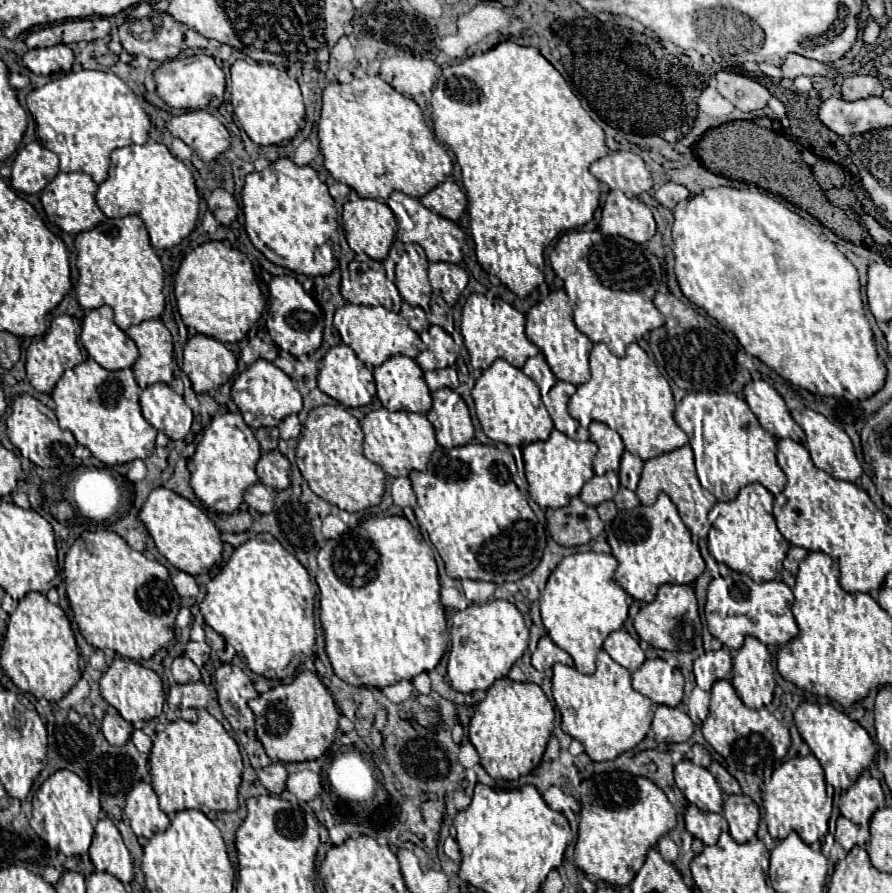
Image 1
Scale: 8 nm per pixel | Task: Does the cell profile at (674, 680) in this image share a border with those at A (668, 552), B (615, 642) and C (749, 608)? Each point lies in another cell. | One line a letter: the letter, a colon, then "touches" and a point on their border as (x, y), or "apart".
A: apart
B: touches (639, 666)
C: apart

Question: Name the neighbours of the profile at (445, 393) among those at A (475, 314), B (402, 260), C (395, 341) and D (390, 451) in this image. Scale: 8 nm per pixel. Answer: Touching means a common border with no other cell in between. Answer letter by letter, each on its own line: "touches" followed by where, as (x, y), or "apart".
A: apart
B: apart
C: apart
D: touches (433, 428)

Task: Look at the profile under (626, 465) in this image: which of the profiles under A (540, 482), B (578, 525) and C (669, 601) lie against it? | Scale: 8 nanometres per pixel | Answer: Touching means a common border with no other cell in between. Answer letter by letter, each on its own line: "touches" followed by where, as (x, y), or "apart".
A: apart
B: apart
C: apart

